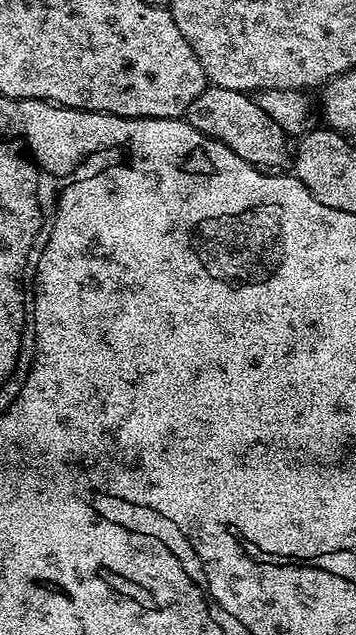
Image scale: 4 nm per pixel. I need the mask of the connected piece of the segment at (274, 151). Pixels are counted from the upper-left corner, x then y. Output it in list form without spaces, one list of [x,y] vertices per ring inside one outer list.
[[[209,86],[189,106],[185,119],[201,134],[229,146],[237,158],[260,170],[283,170],[289,164],[289,137],[245,92]]]

